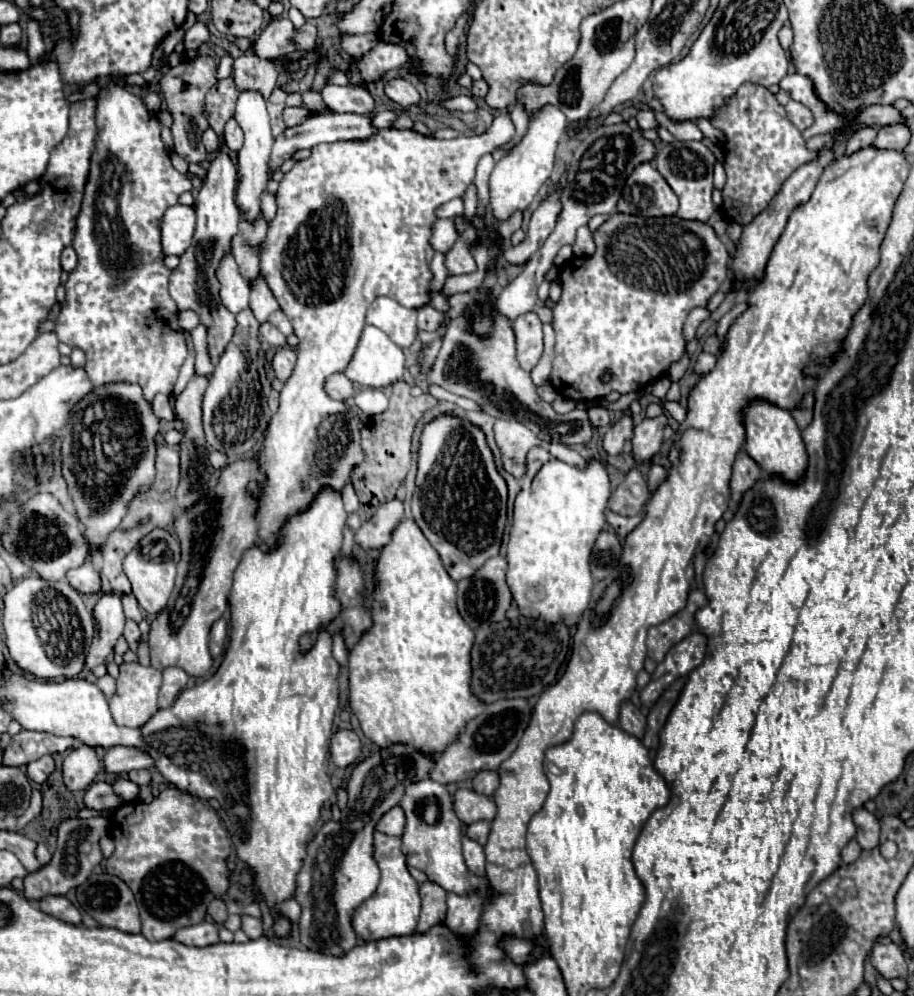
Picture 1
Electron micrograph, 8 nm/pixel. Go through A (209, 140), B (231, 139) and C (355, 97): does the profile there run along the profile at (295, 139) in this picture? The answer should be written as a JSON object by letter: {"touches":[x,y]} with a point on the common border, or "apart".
{"A":"apart","B":"apart","C":{"touches":[350,112]}}

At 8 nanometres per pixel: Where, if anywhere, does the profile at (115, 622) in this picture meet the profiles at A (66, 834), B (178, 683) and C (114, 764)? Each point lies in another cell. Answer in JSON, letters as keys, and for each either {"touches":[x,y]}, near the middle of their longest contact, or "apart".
{"A":"apart","B":"apart","C":"apart"}

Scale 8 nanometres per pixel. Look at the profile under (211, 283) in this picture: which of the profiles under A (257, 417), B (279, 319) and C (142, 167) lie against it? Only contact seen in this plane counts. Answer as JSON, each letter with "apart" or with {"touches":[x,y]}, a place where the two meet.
{"A":{"touches":[230,338]},"B":"apart","C":{"touches":[170,294]}}

